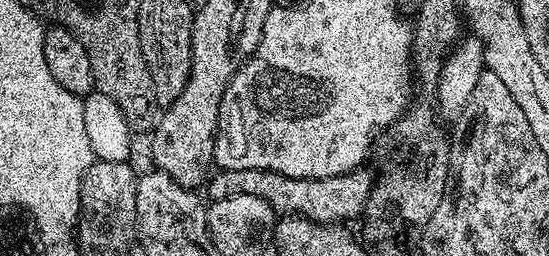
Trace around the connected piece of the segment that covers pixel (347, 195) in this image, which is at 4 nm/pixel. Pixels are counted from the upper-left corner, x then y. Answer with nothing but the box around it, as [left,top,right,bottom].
[208,168,375,224]

